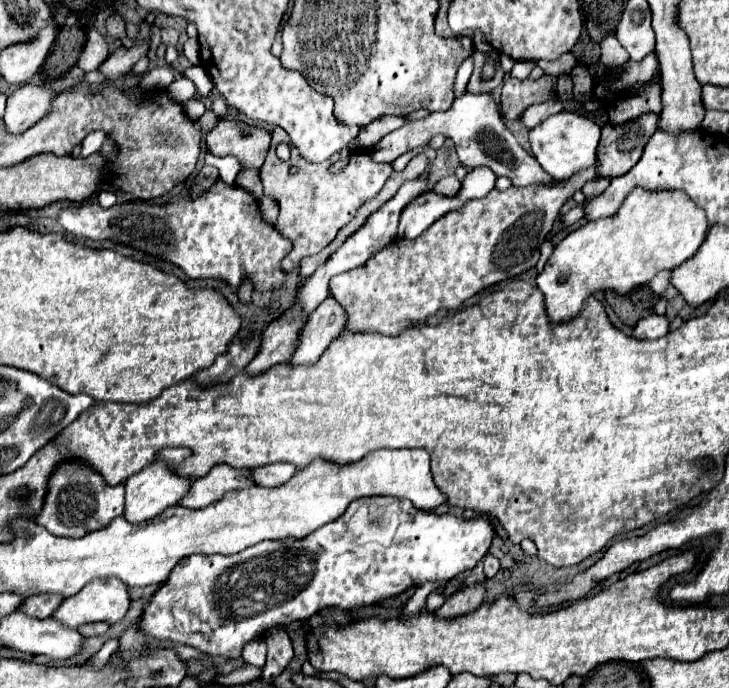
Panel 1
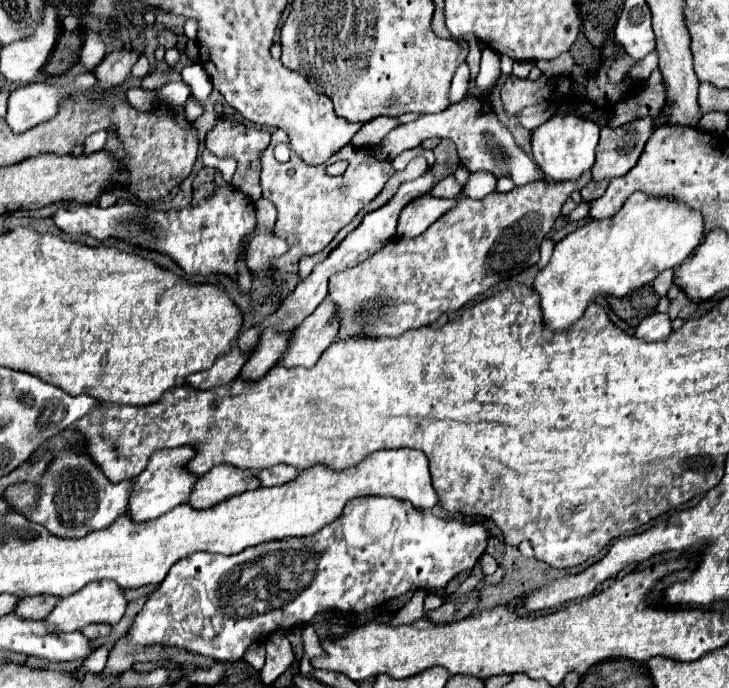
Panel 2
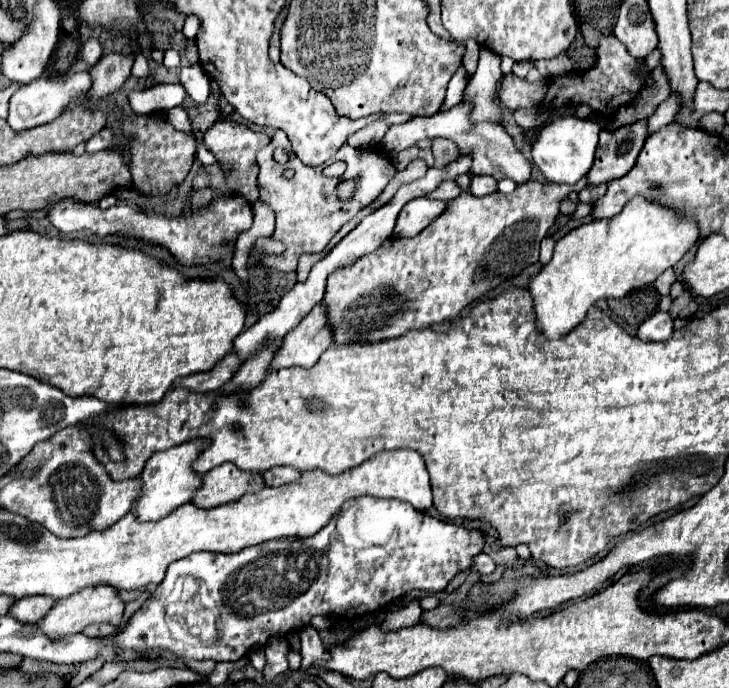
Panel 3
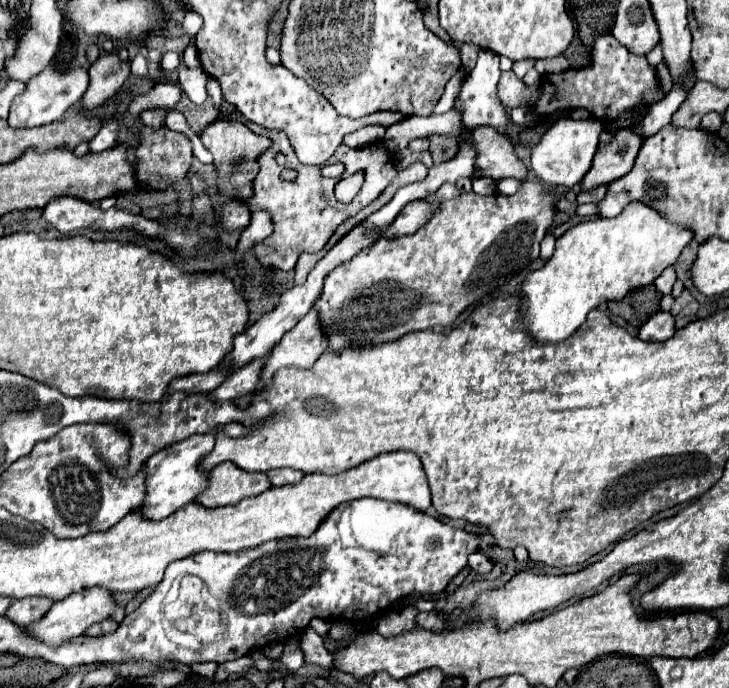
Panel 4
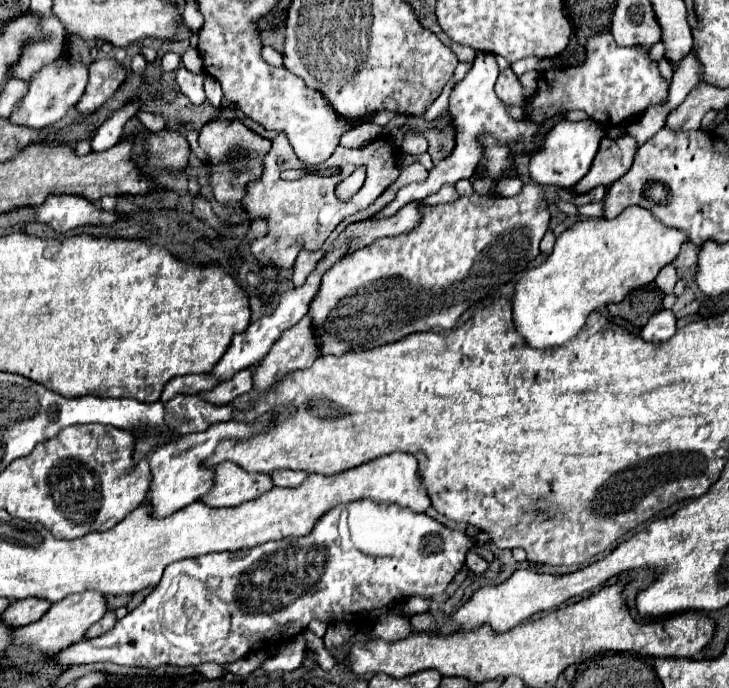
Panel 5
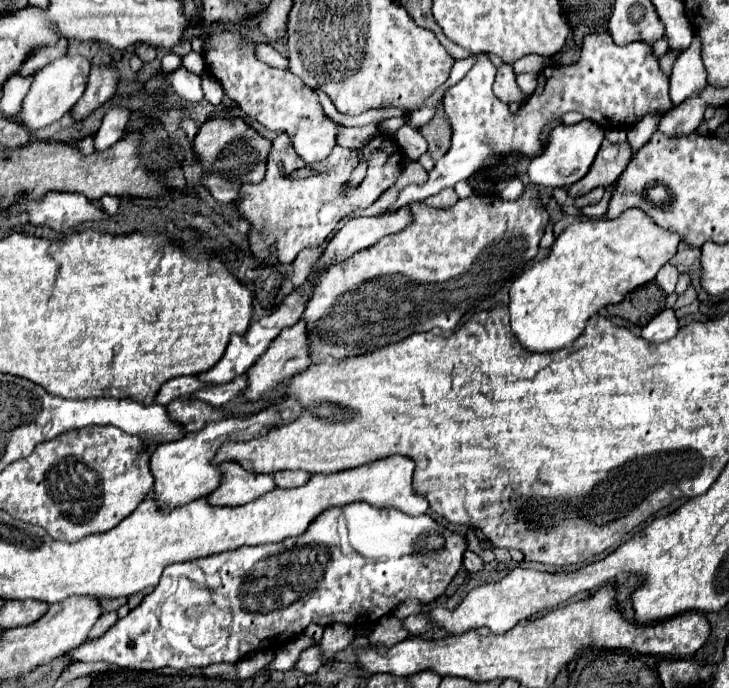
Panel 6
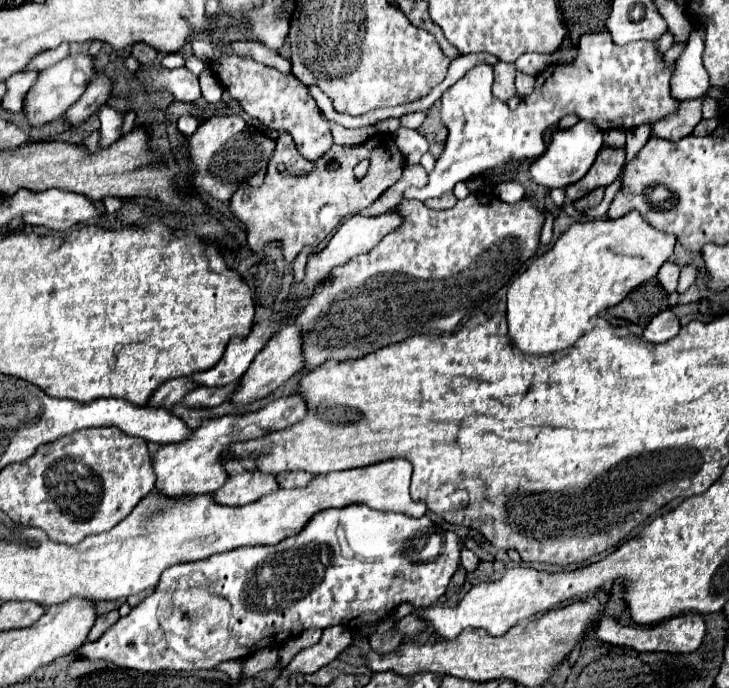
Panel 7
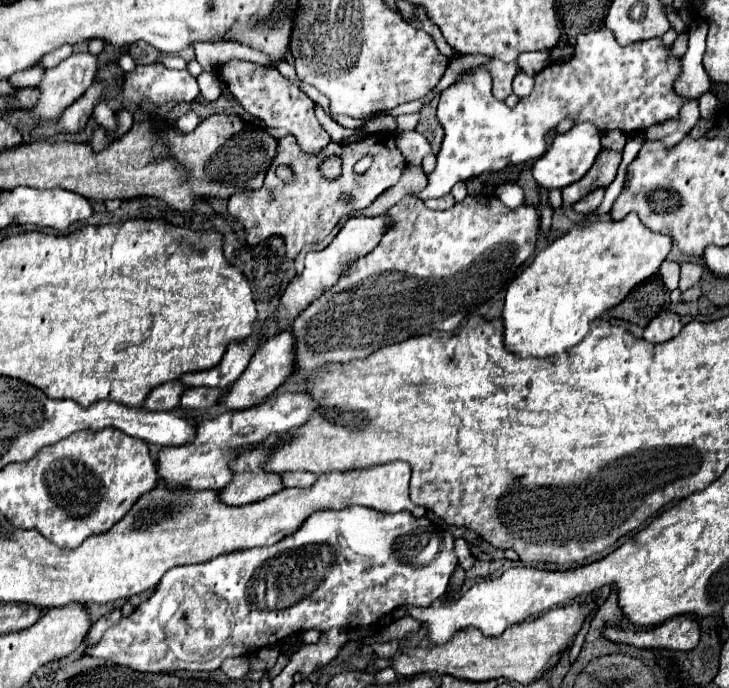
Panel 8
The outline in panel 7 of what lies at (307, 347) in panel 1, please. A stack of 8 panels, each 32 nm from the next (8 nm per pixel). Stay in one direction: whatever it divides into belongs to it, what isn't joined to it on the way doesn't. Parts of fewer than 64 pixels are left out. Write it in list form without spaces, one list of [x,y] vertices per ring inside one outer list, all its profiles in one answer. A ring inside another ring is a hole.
[[[288,324],[284,326],[268,344],[266,348],[254,358],[248,372],[242,376],[242,384],[238,386],[236,394],[230,398],[234,404],[250,404],[256,400],[264,400],[270,396],[282,382],[292,378],[294,374],[304,370],[304,354],[302,354],[302,332],[300,326]]]

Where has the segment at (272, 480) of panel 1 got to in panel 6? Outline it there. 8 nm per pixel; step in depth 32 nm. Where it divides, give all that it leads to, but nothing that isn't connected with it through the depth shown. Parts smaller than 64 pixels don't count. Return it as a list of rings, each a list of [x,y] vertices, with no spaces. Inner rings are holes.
[[[282,470],[282,472],[276,472],[274,474],[274,480],[276,480],[276,486],[280,488],[296,488],[296,486],[302,486],[306,480],[310,478],[308,472],[302,472],[302,470]]]

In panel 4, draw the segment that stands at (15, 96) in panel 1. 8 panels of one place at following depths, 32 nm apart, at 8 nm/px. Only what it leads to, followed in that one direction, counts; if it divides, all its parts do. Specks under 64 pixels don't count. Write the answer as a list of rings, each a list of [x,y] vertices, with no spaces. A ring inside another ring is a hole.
[[[48,66],[42,74],[34,76],[26,84],[26,88],[12,100],[8,124],[12,128],[36,128],[36,126],[44,126],[44,124],[52,124],[52,122],[60,120],[60,116],[64,116],[70,106],[80,102],[82,94],[88,88],[88,82],[90,82],[90,78],[84,68],[60,72],[54,66]]]

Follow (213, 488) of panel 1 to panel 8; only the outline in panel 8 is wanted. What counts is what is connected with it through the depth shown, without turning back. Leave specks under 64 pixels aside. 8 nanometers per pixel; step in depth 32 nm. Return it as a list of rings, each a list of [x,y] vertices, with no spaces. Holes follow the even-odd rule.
[[[264,444],[260,450],[242,452],[236,456],[236,460],[232,460],[232,480],[222,490],[218,490],[220,500],[232,506],[244,506],[282,490],[284,486],[280,474],[262,470],[270,452],[272,446]]]

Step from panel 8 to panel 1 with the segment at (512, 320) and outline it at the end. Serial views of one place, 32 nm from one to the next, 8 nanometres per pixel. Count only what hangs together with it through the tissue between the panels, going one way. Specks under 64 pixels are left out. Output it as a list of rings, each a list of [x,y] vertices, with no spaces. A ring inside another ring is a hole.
[[[634,188],[622,202],[614,216],[590,220],[582,228],[570,232],[550,256],[542,274],[538,274],[538,288],[546,296],[546,310],[552,322],[562,322],[578,316],[584,300],[598,290],[614,290],[626,294],[636,286],[646,284],[660,270],[672,270],[682,262],[690,260],[702,246],[708,234],[708,220],[704,210],[688,200],[686,192],[680,190],[644,190]]]

